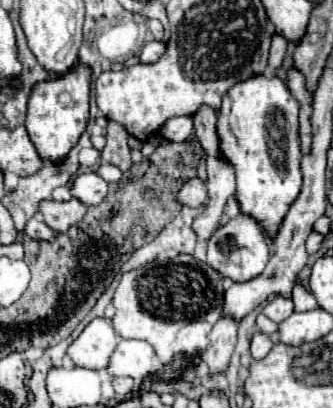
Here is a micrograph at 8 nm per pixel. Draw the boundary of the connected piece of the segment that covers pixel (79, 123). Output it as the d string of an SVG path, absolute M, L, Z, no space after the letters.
M79 63L67 75L49 79L47 83L37 83L33 87L27 111L27 133L43 161L59 165L65 161L67 153L77 145L89 121L89 81L89 67Z

